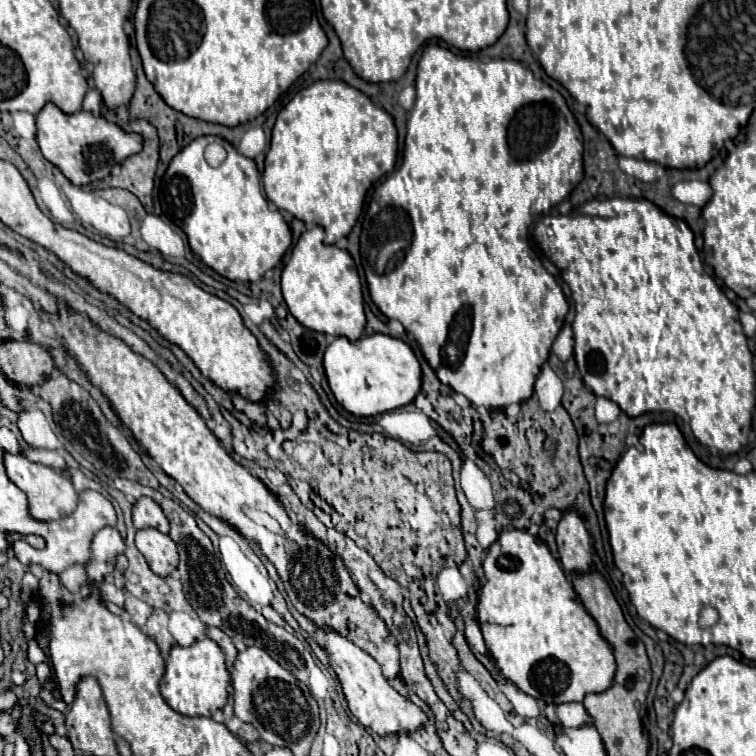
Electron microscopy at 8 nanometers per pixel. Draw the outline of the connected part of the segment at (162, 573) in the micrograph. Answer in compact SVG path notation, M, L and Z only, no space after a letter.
M140 529L136 533L136 547L158 577L168 577L178 565L176 545L168 535L156 529Z

